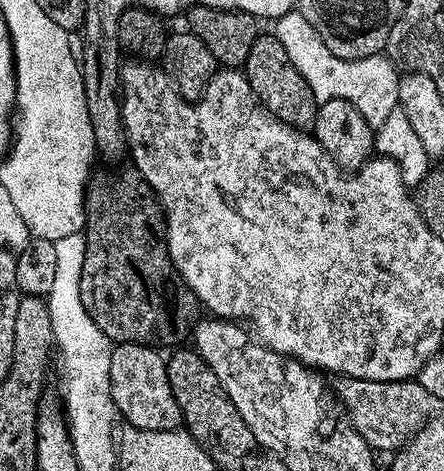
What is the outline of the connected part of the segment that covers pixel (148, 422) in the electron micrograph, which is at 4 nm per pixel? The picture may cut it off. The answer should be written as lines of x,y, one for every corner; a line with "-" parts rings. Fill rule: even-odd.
115,345
110,352
110,391
122,417
141,430
176,430
183,425
180,404
168,384
166,358
153,346

